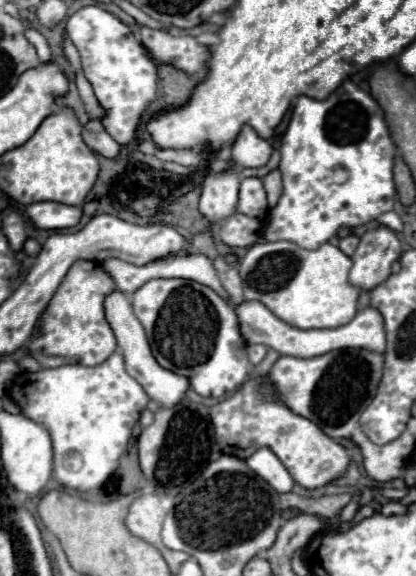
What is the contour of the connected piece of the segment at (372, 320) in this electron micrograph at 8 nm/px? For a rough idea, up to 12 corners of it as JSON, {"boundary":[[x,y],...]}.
{"boundary":[[262,302],[236,308],[248,344],[282,356],[386,348],[382,316],[360,310],[346,326],[298,330]]}

